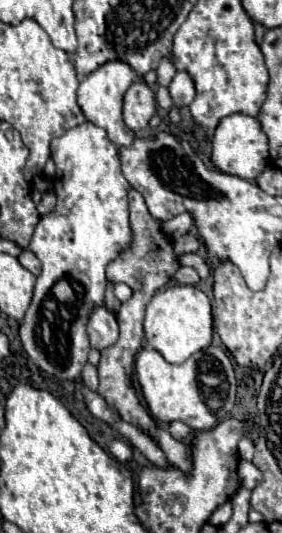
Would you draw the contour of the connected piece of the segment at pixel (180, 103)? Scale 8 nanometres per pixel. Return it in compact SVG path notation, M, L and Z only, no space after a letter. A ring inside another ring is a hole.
M178 71L178 73L174 75L174 79L172 79L172 83L170 83L168 89L170 89L172 101L174 101L174 107L172 107L172 111L170 111L170 121L172 121L174 125L178 125L178 121L180 121L178 109L190 105L190 103L194 101L194 97L196 97L194 81L192 81L192 77L190 77L186 71Z

